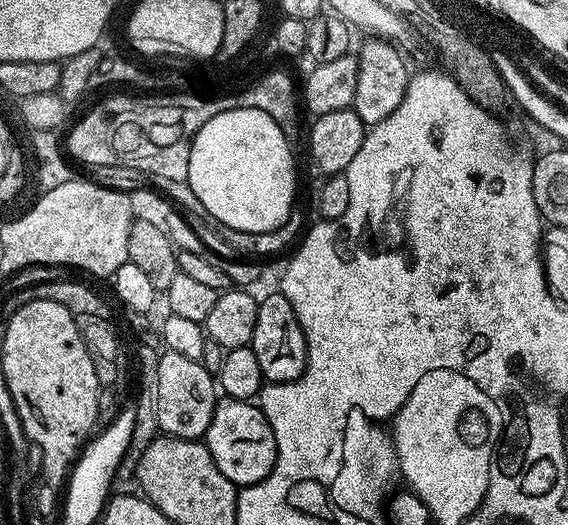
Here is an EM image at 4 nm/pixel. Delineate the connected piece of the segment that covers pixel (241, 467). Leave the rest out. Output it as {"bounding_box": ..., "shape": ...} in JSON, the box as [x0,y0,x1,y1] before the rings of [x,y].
{"bounding_box":[206,398,276,486],"shape":[[[224,398],[217,403],[214,418],[210,418],[206,443],[214,462],[218,462],[218,470],[222,470],[222,474],[237,486],[262,482],[276,461],[274,430],[270,430],[264,411],[247,400]]]}

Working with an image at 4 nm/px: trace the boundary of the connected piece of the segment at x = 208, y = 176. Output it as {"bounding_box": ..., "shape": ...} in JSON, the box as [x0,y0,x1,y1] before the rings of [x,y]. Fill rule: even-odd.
{"bounding_box":[190,108,296,232],"shape":[[[235,108],[214,114],[214,118],[210,118],[206,126],[202,126],[200,140],[196,140],[196,148],[190,148],[192,151],[192,188],[200,192],[200,200],[204,200],[204,204],[208,204],[208,208],[212,208],[212,212],[216,212],[220,220],[228,220],[228,224],[236,224],[236,228],[265,228],[267,232],[273,232],[274,229],[281,228],[293,215],[292,203],[296,200],[296,160],[292,157],[292,148],[288,144],[291,144],[290,137],[280,129],[278,122],[274,122],[274,118],[270,118],[270,114],[262,110]]]}

